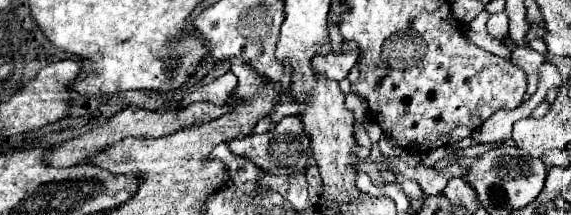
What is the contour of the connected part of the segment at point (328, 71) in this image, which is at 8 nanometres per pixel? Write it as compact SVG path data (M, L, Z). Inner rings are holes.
M342 53L342 55L316 55L312 59L312 69L316 69L316 73L324 75L326 79L334 79L334 81L342 81L350 69L356 65L356 59L358 59L358 53Z

